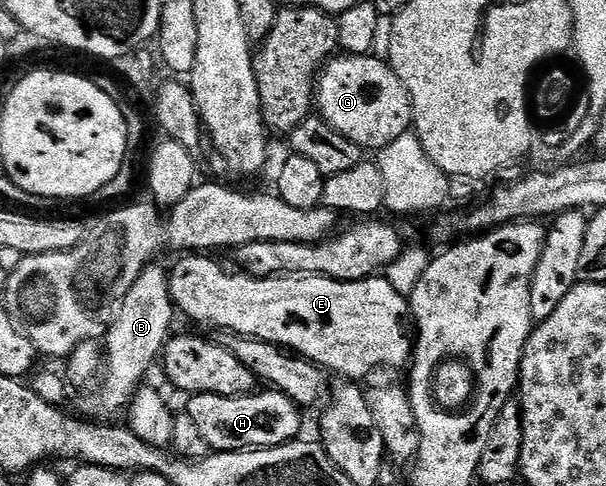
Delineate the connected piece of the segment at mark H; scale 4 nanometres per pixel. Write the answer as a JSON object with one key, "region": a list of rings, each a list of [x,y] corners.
{"region":[[[272,387],[265,393],[253,391],[241,397],[194,393],[187,398],[186,411],[206,438],[209,450],[218,453],[239,453],[245,449],[269,449],[295,441],[301,436],[302,409],[286,394]]]}

